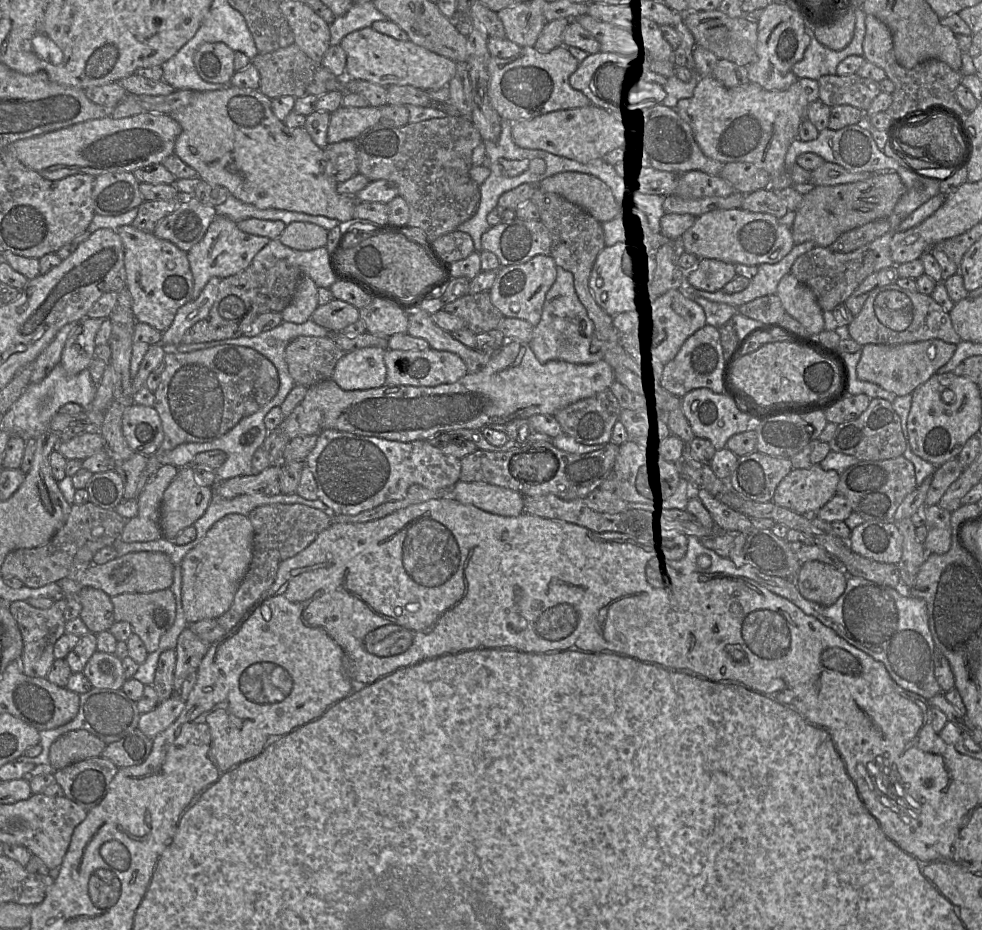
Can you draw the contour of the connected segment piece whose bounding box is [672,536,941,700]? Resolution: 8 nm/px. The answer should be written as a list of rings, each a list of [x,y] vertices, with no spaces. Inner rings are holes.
[[[688,536],[686,554],[681,558],[674,556],[672,562],[684,571],[705,571],[751,579],[772,593],[788,599],[805,614],[817,618],[822,624],[833,629],[848,643],[883,663],[891,678],[903,689],[926,700],[941,693],[934,674],[935,644],[929,628],[926,603],[921,598],[900,593],[895,588],[860,577],[848,576],[845,591],[839,599],[831,606],[822,606],[802,597],[792,582],[765,575],[749,565],[738,567],[728,557],[721,557],[704,547],[701,540],[695,536]],[[702,554],[708,555],[712,561],[706,569],[701,569],[697,563]]]

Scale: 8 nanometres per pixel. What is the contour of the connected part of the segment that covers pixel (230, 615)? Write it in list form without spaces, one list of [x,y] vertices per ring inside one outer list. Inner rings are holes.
[[[298,503],[262,505],[253,509],[247,517],[254,531],[253,556],[231,607],[216,619],[226,631],[232,629],[245,612],[272,586],[279,564],[304,550],[333,523],[333,517],[329,517],[323,511]]]

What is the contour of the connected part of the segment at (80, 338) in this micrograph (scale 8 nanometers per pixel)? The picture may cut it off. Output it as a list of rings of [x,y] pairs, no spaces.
[[[84,318],[65,342],[60,364],[67,374],[76,375],[87,369],[95,356],[95,337],[103,319]]]

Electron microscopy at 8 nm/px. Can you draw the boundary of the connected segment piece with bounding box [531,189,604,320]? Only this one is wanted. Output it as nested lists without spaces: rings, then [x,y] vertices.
[[[536,189],[531,200],[539,210],[540,221],[550,234],[551,248],[549,256],[553,258],[557,267],[573,274],[575,291],[591,320],[591,311],[595,311],[599,307],[596,305],[589,289],[589,278],[597,255],[604,249],[602,223],[583,208],[555,193]]]

